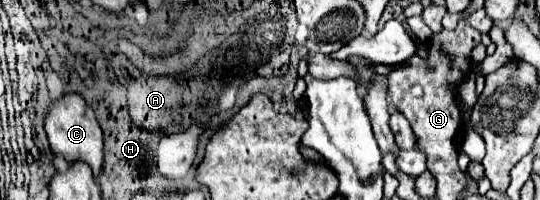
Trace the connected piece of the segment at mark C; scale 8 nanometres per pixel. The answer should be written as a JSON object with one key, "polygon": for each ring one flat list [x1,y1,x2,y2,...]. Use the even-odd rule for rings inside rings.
{"polygon":[[77,94,63,96,59,102,51,104,45,118,45,132,47,132,53,154,63,156,67,164,75,164,75,162,89,164,95,174,95,180,99,178,103,168,103,134,93,110,85,104,81,96]]}

